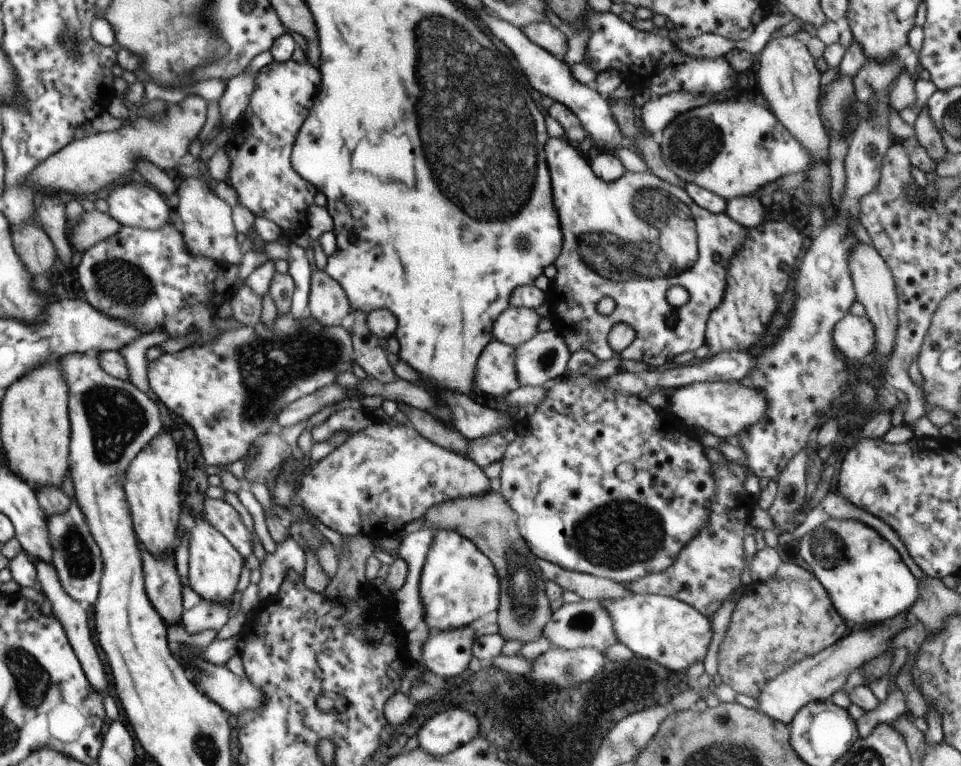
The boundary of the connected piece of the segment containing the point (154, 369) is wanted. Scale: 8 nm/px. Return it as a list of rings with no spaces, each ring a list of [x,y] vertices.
[[[286,312],[284,316],[278,315],[270,327],[258,322],[254,326],[226,329],[222,336],[208,344],[190,345],[172,354],[164,353],[147,364],[147,377],[158,400],[192,428],[206,464],[218,466],[226,486],[236,493],[243,483],[227,470],[226,462],[244,460],[260,434],[277,429],[278,414],[288,404],[335,383],[338,374],[352,371],[353,363],[351,334],[342,325],[322,326],[312,316],[298,322],[292,318],[292,312]]]

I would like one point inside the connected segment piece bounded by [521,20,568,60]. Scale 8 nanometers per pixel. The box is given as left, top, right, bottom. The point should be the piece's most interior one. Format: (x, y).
(544, 34)

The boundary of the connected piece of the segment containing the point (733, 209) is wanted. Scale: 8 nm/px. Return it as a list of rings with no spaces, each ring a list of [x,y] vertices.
[[[754,196],[736,197],[727,201],[725,213],[744,228],[756,228],[767,220],[768,209]]]

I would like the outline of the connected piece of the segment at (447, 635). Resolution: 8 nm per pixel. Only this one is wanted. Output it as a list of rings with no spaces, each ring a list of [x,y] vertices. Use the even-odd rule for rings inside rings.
[[[464,626],[456,630],[431,632],[423,645],[420,663],[443,679],[462,674],[472,660],[473,630],[472,626]]]

